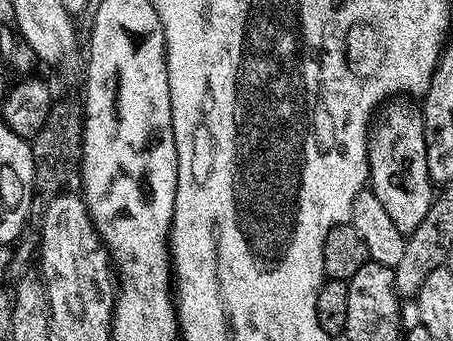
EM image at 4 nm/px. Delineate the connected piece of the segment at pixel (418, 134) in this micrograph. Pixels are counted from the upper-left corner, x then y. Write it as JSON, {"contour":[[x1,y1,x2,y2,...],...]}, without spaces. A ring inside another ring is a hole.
{"contour":[[390,102,381,109,376,123,368,132,368,162,370,163,369,191,380,198,388,218,396,230,408,234,424,222,424,214,434,204,435,185,428,174,426,161,426,135,422,125,422,113,410,104]]}

